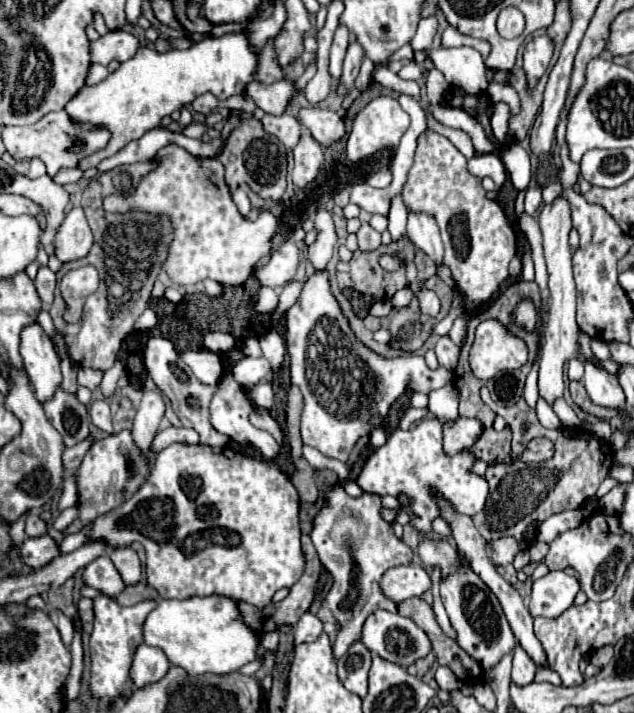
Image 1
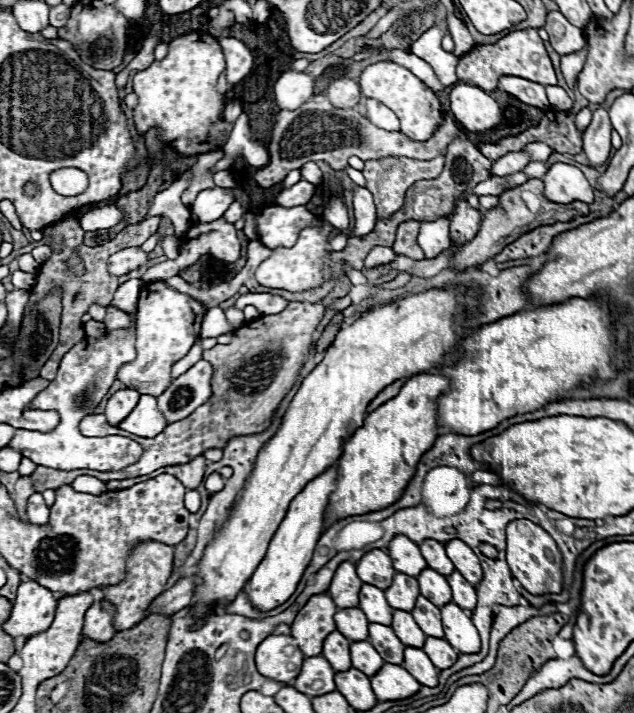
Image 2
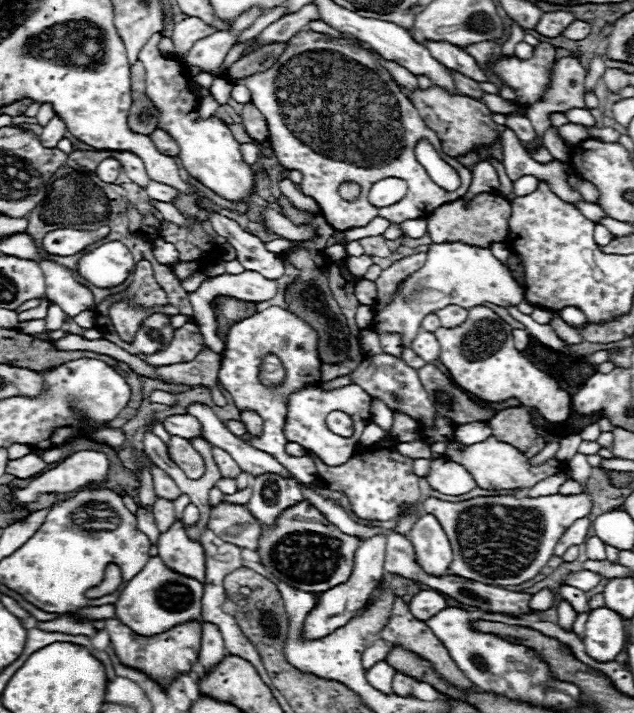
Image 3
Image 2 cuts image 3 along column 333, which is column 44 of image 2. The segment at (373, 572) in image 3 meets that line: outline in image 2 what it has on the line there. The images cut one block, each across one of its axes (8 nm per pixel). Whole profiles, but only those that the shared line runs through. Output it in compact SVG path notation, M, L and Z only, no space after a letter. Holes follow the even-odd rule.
M28 580L18 588L18 598L2 630L12 638L30 638L38 632L46 632L54 620L58 594L42 588L40 584Z

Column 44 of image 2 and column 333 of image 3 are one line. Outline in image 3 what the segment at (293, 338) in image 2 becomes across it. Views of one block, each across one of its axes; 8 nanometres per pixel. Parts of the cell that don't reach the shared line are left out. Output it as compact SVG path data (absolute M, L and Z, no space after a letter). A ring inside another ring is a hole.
M386 438L380 440L360 452L356 452L346 464L342 466L326 466L316 454L310 454L316 464L318 480L322 486L330 490L344 492L350 498L352 510L358 518L368 520L394 520L400 514L400 506L414 506L420 500L418 490L418 476L412 470L412 458L402 456L396 450L396 440Z

